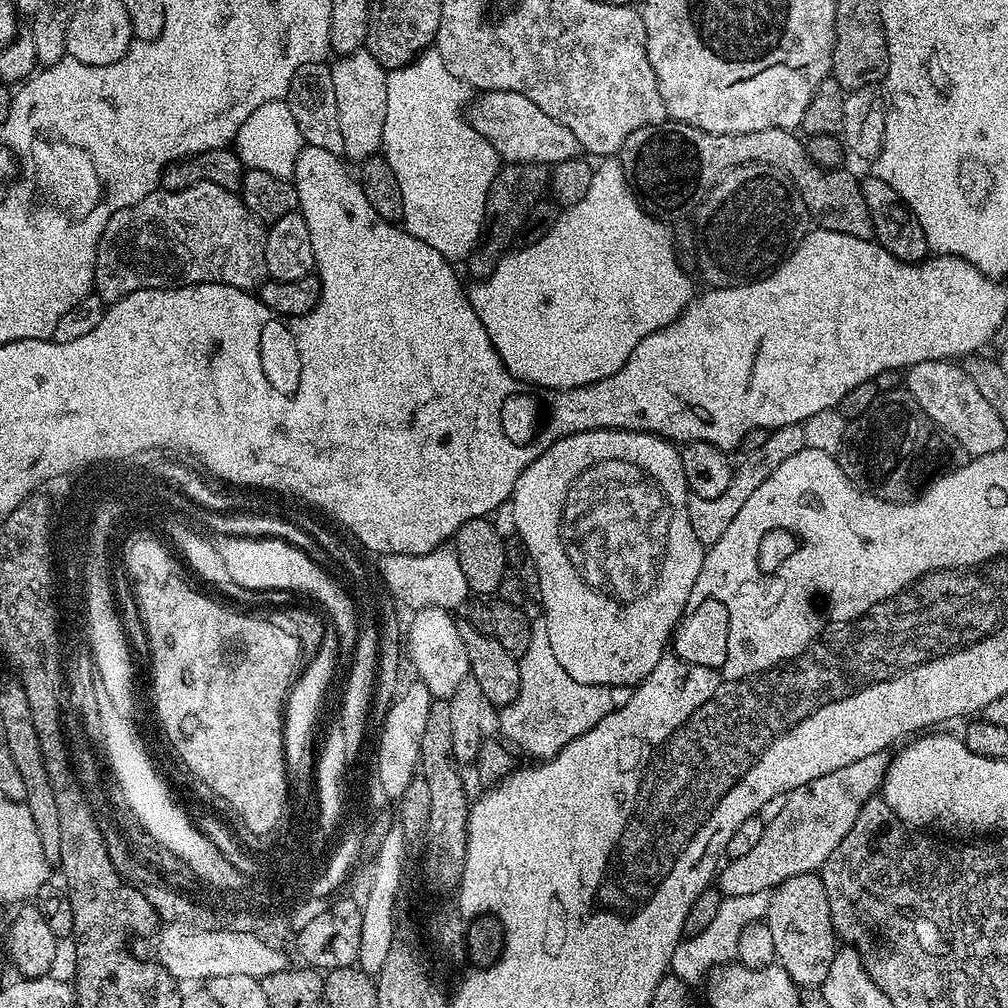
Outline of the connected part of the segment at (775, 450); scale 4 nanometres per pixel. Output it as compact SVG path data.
M802 424L771 429L766 443L759 450L747 452L743 457L745 460L733 467L730 486L726 486L726 491L718 494L718 498L711 500L689 495L688 517L690 526L694 526L694 534L698 534L698 538L706 546L718 542L718 538L722 538L722 534L726 534L730 522L734 522L738 510L742 510L742 505L749 500L750 494L754 494L754 490L758 490L758 486L762 486L762 482L766 482L766 478L770 478L770 474L774 474L774 470L778 470L778 466L782 466L782 462L786 462L786 458L794 458L794 454L798 454L802 449L804 449Z

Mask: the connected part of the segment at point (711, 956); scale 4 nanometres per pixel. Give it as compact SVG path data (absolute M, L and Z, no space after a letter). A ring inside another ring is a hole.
M763 892L721 899L714 922L710 923L710 926L707 926L706 930L700 934L681 939L680 943L676 945L672 955L671 975L678 977L689 986L696 986L699 980L701 983L712 969L737 959L736 951L738 950L740 932L747 924L763 921L767 914L768 896Z

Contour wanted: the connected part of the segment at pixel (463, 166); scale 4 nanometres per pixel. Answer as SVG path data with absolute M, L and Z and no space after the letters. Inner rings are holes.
M425 50L406 66L388 72L382 155L390 162L390 170L394 170L394 178L398 178L398 187L402 189L402 227L453 262L467 261L480 241L486 223L484 212L488 191L502 167L494 146L490 146L490 142L486 142L486 138L482 138L482 134L471 128L465 119L469 99L468 85L446 70L442 58L434 50Z

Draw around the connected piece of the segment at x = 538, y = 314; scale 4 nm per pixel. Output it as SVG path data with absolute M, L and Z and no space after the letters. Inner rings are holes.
M601 159L593 167L590 190L586 190L586 198L582 198L582 202L574 202L570 207L563 209L544 237L533 239L533 244L528 244L525 248L517 247L509 251L498 262L498 266L494 266L494 274L490 274L484 280L476 280L473 288L467 289L468 301L474 306L474 314L478 314L478 322L486 326L486 334L490 334L490 342L495 346L496 353L502 358L504 365L508 367L508 373L518 380L523 380L525 385L537 384L537 389L540 390L581 388L606 378L604 372L614 374L624 365L626 358L630 358L634 346L638 346L642 338L677 320L684 313L684 308L693 300L694 291L692 292L692 276L675 260L677 249L672 246L672 236L668 233L668 228L667 223L655 220L641 208L636 193L632 191L628 179L624 177L619 159Z

